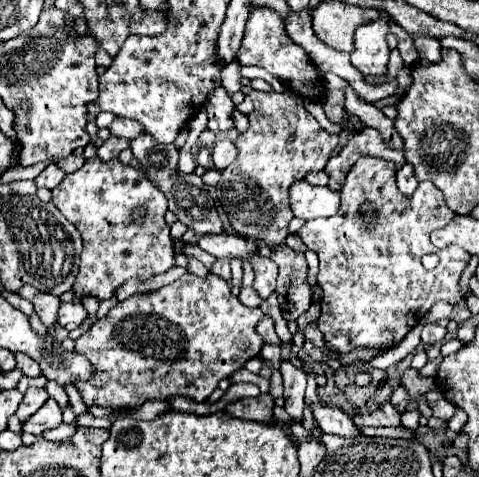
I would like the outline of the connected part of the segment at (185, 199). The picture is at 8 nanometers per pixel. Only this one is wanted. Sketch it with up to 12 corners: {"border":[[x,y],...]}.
{"border":[[150,135],[130,141],[168,209],[194,233],[222,233],[198,175],[176,173],[178,147]]}

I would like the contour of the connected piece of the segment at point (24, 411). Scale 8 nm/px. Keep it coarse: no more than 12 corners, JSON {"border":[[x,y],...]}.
{"border":[[30,387],[16,411],[20,421],[34,415],[48,399],[46,389]]}

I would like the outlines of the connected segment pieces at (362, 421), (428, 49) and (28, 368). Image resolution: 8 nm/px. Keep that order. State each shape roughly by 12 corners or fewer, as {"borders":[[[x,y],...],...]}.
{"borders":[[[384,403],[370,415],[354,417],[360,427],[400,427],[400,413]],[[414,35],[420,59],[440,61],[440,41]],[[16,355],[18,369],[26,377],[42,375],[38,363],[26,355]]]}

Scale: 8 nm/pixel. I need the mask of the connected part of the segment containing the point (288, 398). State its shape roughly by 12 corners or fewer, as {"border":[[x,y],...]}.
{"border":[[290,361],[280,367],[284,409],[302,419],[306,375]]}

